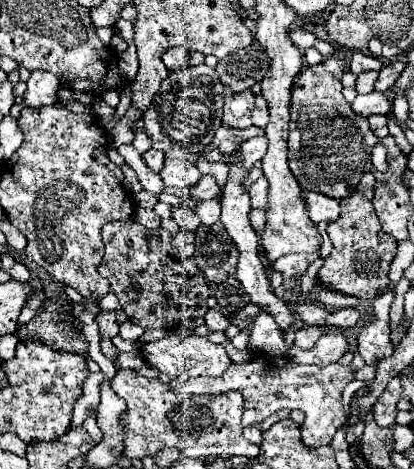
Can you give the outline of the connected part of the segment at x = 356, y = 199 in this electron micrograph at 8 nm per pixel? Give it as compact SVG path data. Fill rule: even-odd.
M365 173L351 197L341 201L341 217L329 223L327 235L333 243L333 251L327 255L325 265L319 269L319 281L327 289L355 295L363 301L375 299L389 285L389 265L397 253L397 241L383 233L379 217L373 207L375 177Z

